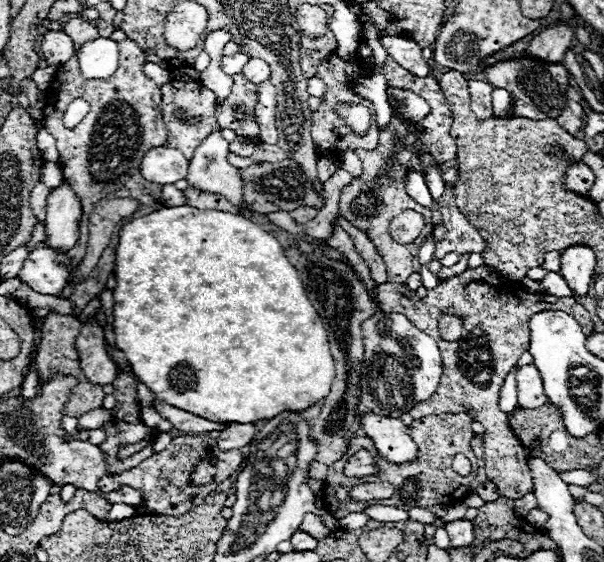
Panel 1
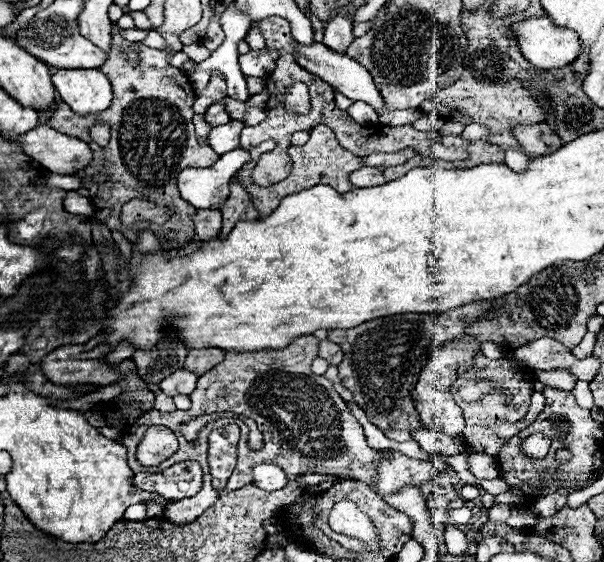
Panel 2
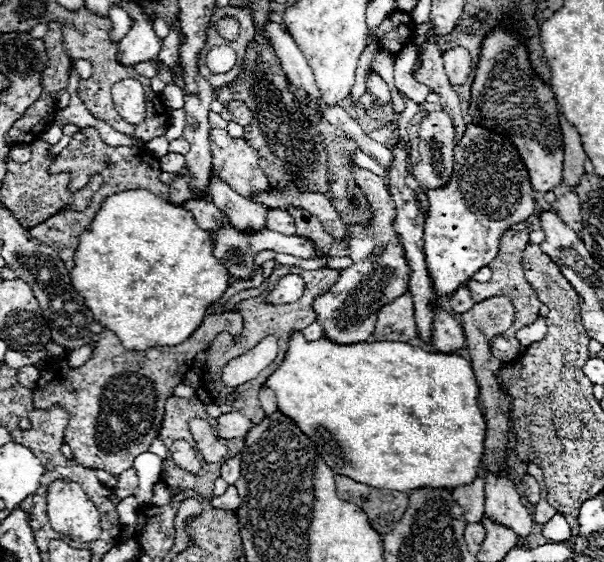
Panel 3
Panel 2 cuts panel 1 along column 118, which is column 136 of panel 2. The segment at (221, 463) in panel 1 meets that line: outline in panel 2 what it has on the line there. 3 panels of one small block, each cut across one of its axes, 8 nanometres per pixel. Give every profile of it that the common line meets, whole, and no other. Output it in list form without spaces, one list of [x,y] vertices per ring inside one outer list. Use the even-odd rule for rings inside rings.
[[[184,460],[164,472],[138,472],[134,474],[134,486],[168,500],[192,498],[202,488],[202,466],[194,460]]]

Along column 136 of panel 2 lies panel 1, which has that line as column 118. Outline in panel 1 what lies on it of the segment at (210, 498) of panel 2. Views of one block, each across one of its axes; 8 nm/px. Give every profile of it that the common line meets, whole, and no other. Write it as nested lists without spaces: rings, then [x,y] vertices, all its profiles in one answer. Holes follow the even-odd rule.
[[[116,418],[110,420],[110,422],[106,422],[102,426],[102,430],[106,432],[106,440],[102,444],[98,444],[98,448],[102,448],[104,462],[108,466],[108,472],[112,472],[112,474],[134,468],[142,460],[150,458],[152,452],[154,452],[154,444],[148,444],[142,452],[136,452],[134,456],[130,456],[130,458],[126,458],[126,460],[120,462],[120,460],[116,460],[118,446],[122,446],[122,444],[134,444],[138,440],[150,438],[152,430],[146,428],[144,424],[130,424],[130,422],[122,422],[122,420],[116,420]]]

